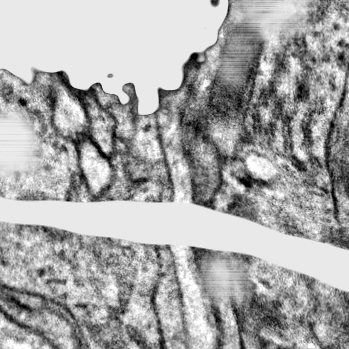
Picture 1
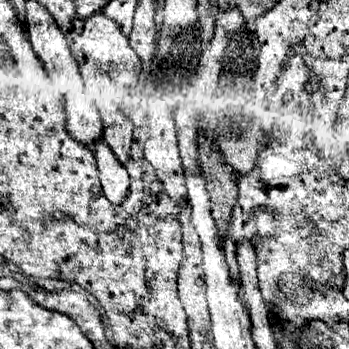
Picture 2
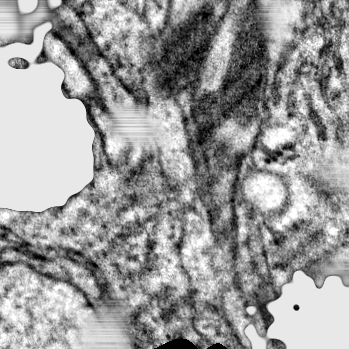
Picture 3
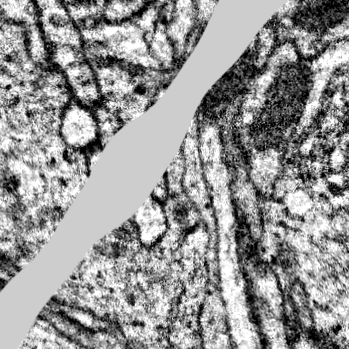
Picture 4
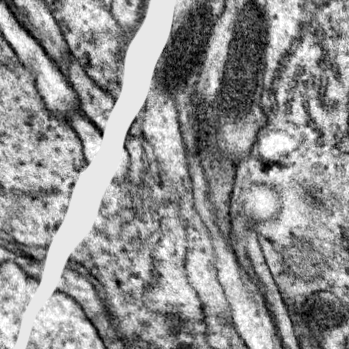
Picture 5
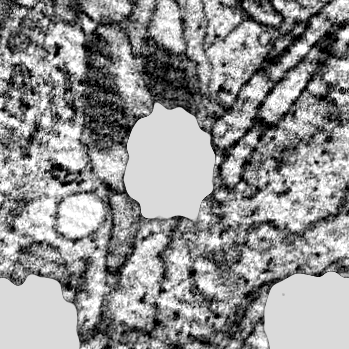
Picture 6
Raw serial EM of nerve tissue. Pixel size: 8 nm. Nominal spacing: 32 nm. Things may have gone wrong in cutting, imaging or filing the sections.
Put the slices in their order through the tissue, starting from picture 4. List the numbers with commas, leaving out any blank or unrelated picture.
4, 1, 2, 5, 3, 6

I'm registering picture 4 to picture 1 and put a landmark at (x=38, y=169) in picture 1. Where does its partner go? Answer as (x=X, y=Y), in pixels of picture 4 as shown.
(x=53, y=183)

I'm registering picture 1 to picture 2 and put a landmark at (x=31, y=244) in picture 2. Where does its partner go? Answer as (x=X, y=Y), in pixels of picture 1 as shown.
(x=7, y=253)

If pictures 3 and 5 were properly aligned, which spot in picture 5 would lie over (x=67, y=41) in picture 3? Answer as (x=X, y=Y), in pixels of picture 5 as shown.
(x=39, y=39)

